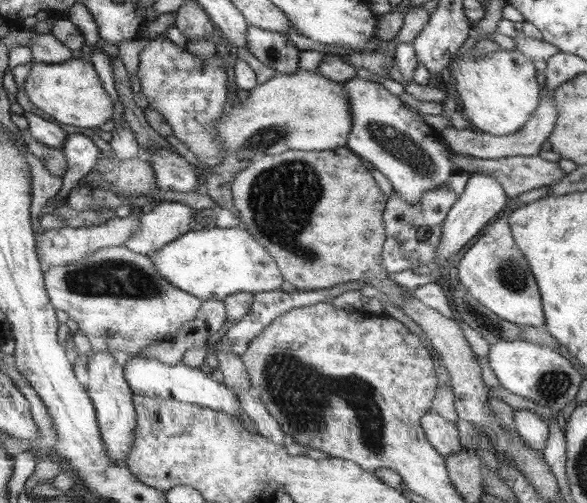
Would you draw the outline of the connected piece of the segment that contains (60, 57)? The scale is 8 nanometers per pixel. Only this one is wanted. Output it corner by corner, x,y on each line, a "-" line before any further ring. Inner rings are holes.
37,33
29,42
32,62
61,64
73,58
73,51
59,42
51,33

